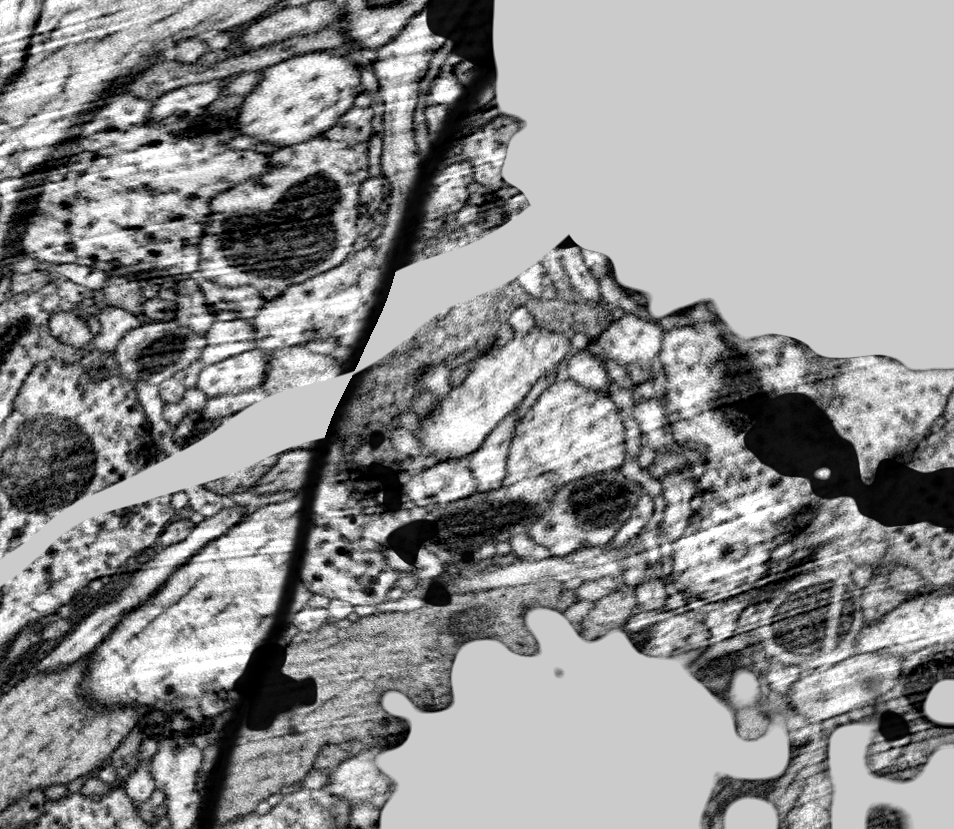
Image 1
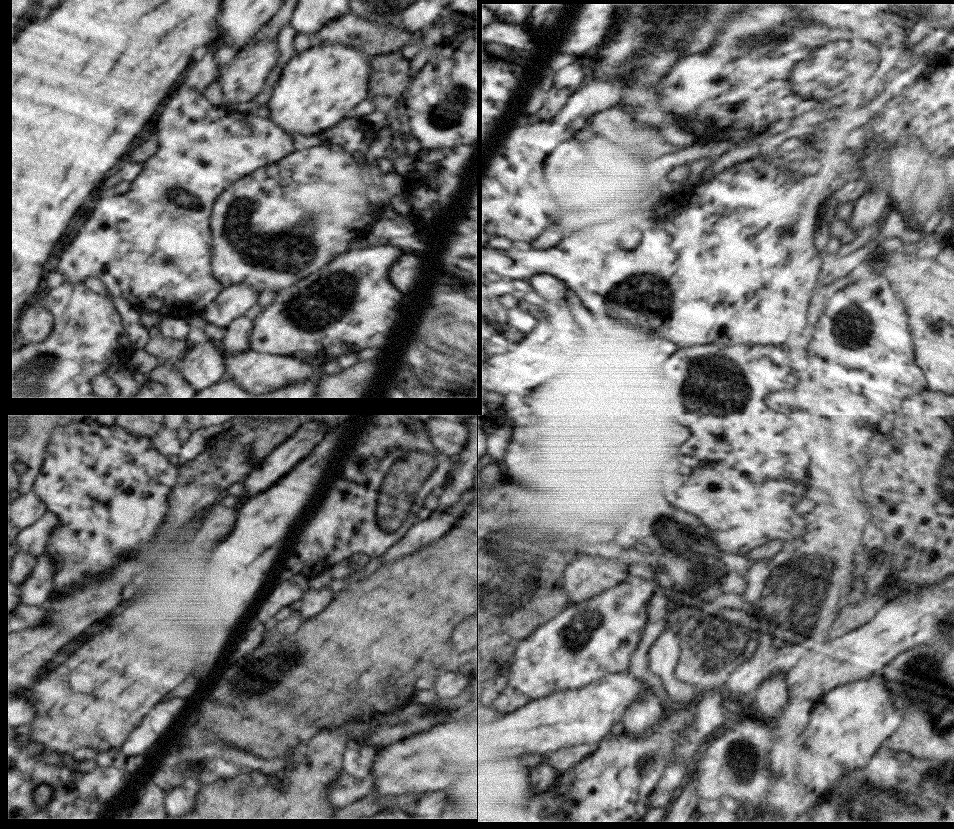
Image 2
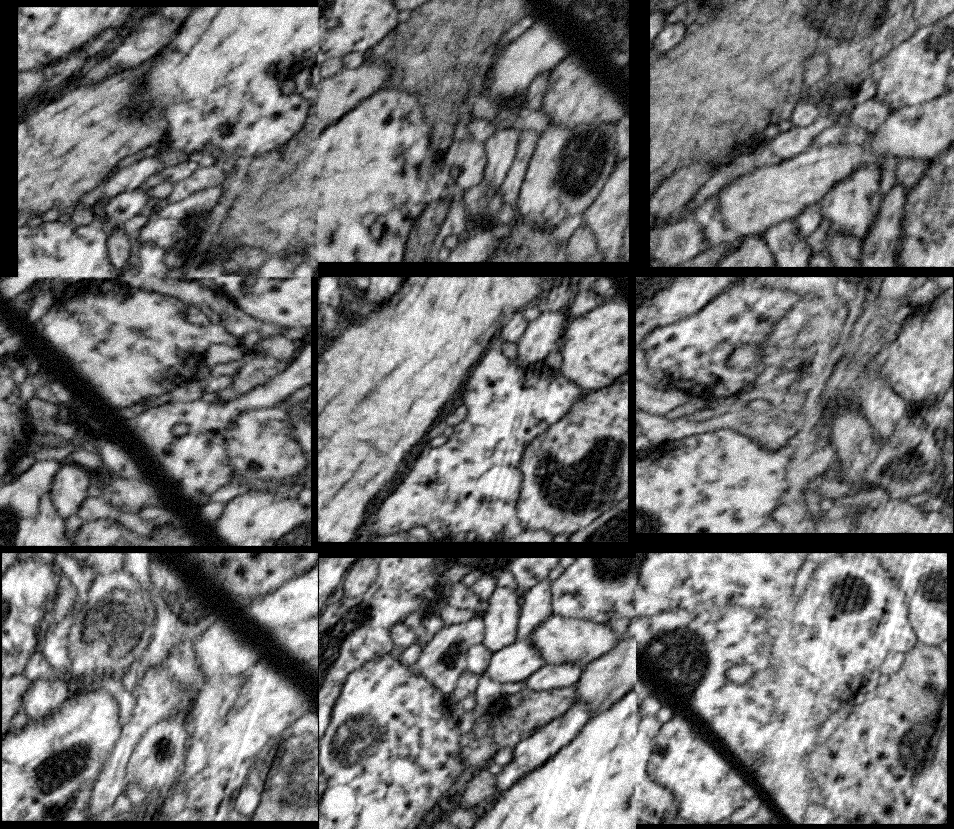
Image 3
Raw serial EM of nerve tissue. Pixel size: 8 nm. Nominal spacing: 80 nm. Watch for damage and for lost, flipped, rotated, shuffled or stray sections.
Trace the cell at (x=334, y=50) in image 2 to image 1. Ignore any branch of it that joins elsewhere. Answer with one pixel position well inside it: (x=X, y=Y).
(x=308, y=91)

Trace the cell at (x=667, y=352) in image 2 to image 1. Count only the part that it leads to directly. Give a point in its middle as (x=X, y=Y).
(x=633, y=340)

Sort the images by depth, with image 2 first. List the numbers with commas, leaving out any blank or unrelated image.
2, 3, 1

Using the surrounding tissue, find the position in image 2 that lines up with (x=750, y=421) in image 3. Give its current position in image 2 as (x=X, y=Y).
(x=768, y=164)

